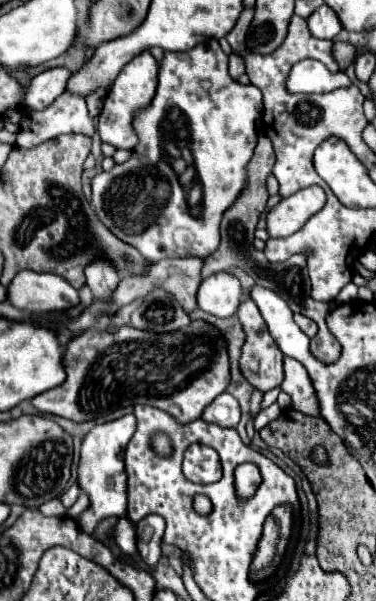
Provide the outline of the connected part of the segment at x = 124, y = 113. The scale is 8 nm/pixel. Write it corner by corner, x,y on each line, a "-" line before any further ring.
145,50
145,52
137,54
137,58
133,58
133,62
123,66
121,74
113,82
111,90
107,92
98,122
98,134
101,136
101,140
107,144
113,144
117,148
133,150
139,142
137,132
133,130
133,118
137,116
139,110
143,110
151,104
151,100
155,96
155,88
157,88
157,60
151,56
149,50

